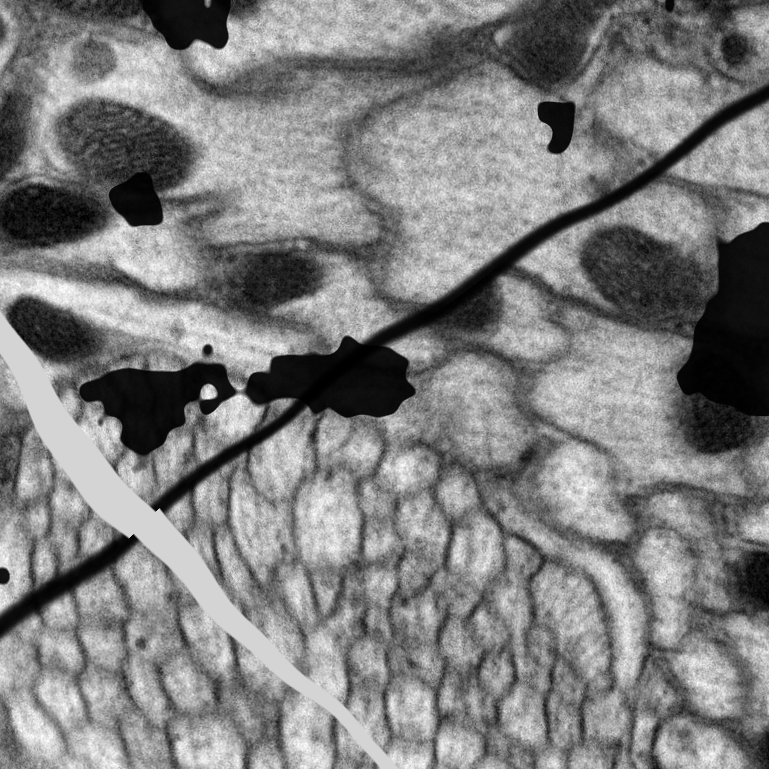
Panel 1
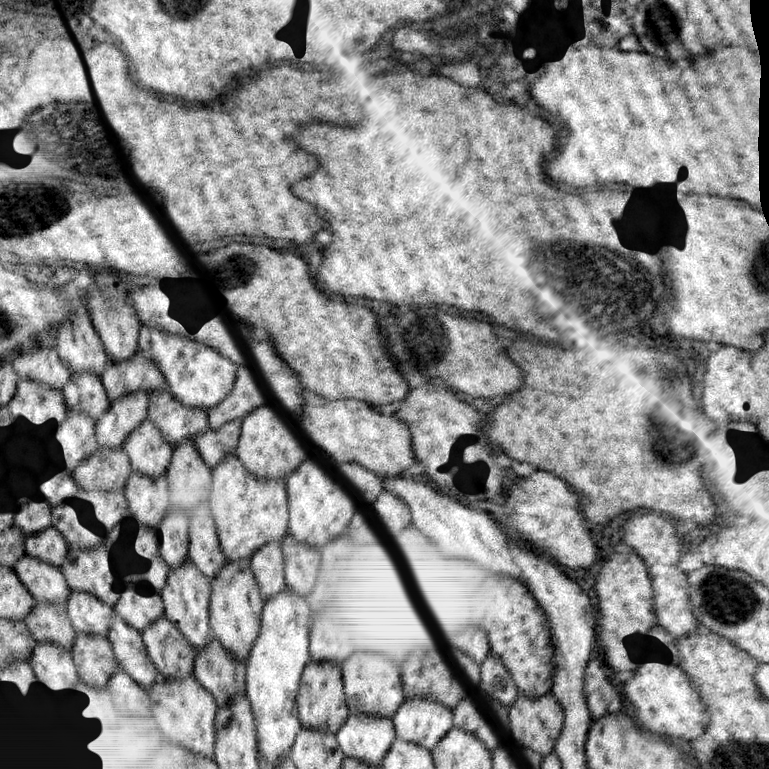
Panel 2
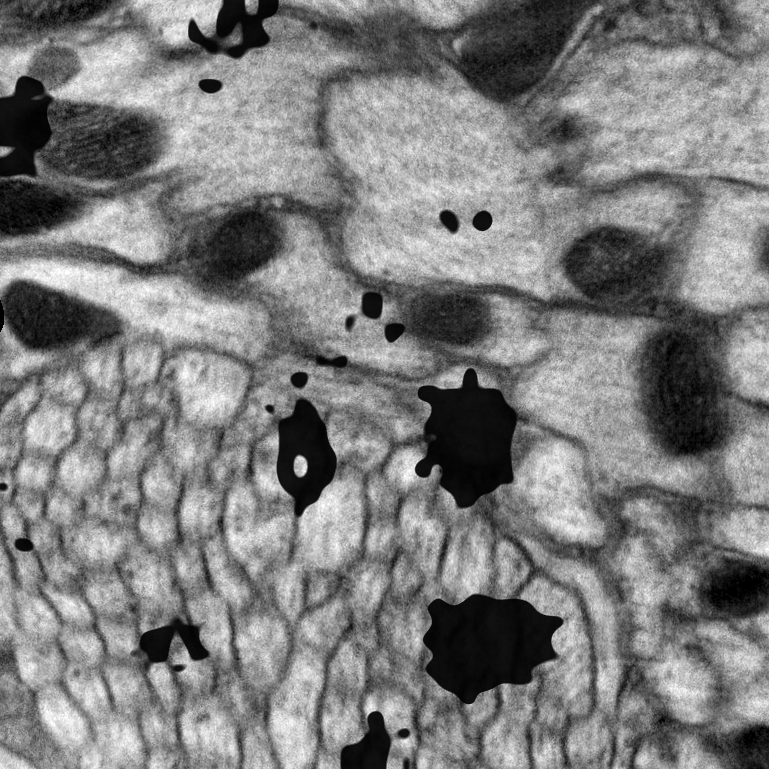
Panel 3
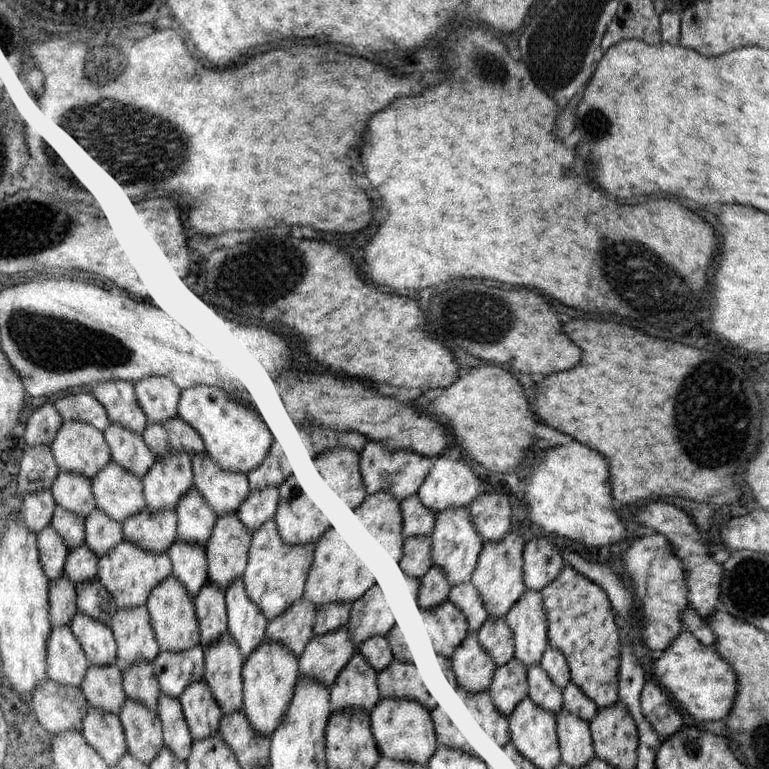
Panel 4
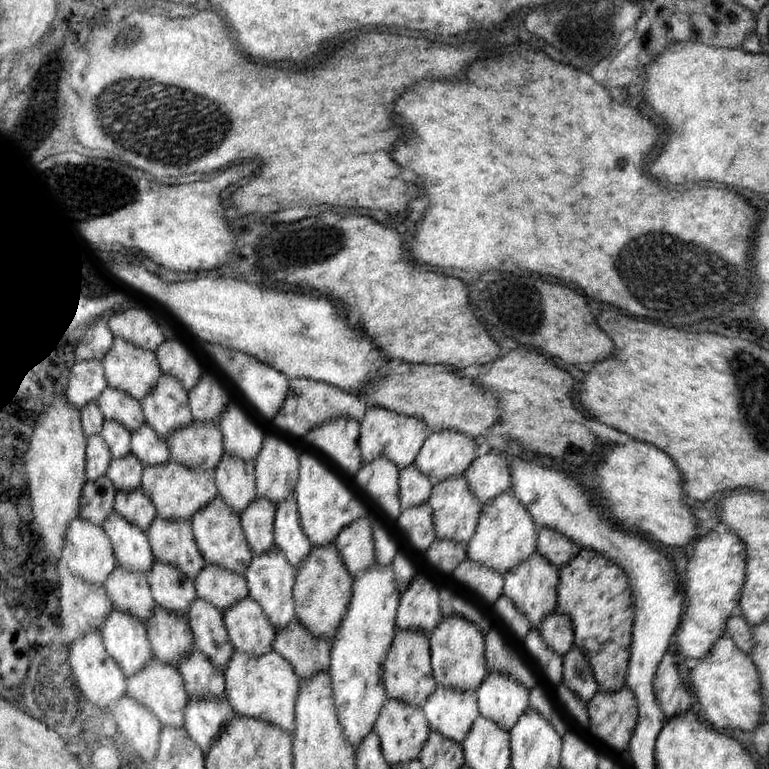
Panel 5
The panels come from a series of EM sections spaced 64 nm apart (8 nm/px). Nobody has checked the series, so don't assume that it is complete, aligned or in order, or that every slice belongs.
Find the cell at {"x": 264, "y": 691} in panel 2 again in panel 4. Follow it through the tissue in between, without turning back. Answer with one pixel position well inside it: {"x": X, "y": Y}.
{"x": 296, "y": 747}

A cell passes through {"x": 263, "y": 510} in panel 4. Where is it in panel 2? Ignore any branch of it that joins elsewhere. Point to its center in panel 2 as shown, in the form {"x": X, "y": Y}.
{"x": 213, "y": 445}

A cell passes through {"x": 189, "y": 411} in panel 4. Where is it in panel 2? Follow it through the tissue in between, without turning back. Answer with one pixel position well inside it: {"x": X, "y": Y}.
{"x": 200, "y": 376}

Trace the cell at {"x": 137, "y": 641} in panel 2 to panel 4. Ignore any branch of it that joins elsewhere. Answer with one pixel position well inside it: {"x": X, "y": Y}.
{"x": 178, "y": 737}

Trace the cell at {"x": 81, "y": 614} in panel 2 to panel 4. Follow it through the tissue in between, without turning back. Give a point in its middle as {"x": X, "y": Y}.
{"x": 141, "y": 683}

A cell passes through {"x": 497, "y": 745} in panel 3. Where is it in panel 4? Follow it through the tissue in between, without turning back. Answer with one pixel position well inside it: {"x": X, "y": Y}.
{"x": 534, "y": 733}

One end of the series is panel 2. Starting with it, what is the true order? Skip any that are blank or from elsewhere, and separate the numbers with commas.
2, 5, 1, 3, 4

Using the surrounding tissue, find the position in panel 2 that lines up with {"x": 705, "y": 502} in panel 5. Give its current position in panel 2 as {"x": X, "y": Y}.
{"x": 592, "y": 524}

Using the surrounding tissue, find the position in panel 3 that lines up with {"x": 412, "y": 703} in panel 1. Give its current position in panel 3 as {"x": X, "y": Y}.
{"x": 391, "y": 707}

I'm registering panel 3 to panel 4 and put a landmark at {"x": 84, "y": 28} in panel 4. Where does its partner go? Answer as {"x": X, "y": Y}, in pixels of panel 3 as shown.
{"x": 27, "y": 32}

